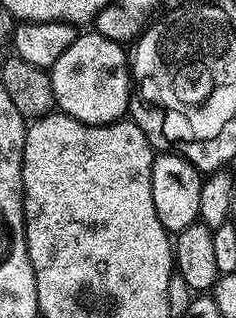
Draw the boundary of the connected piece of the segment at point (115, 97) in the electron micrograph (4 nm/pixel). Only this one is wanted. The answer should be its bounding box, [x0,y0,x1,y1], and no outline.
[50,31,131,125]

